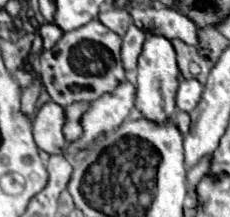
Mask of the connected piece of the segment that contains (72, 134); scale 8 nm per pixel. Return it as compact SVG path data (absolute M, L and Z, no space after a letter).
M76 101L72 105L66 105L64 107L64 137L66 137L66 143L74 143L80 139L82 135L82 115L88 111L88 103L84 101Z

